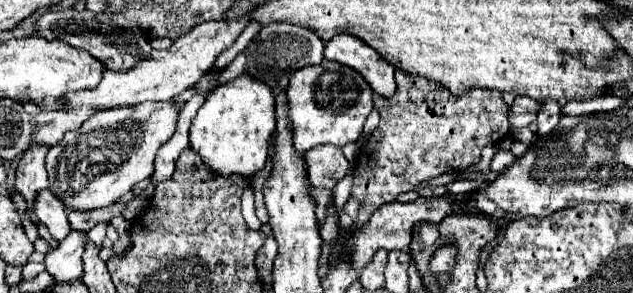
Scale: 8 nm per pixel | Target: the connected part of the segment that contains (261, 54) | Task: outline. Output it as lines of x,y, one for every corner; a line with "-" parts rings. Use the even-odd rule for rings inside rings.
287,23
265,25
259,31
259,35
247,45
247,49
243,53
239,53
235,57
235,61
231,61
225,67
219,83
231,81
233,77
237,77
241,73
251,73
253,77
265,81
279,93
281,89
287,87
287,83
295,71
299,71
305,65
319,65
323,61
323,47
325,47
325,43
311,29
305,29
299,25
287,25

